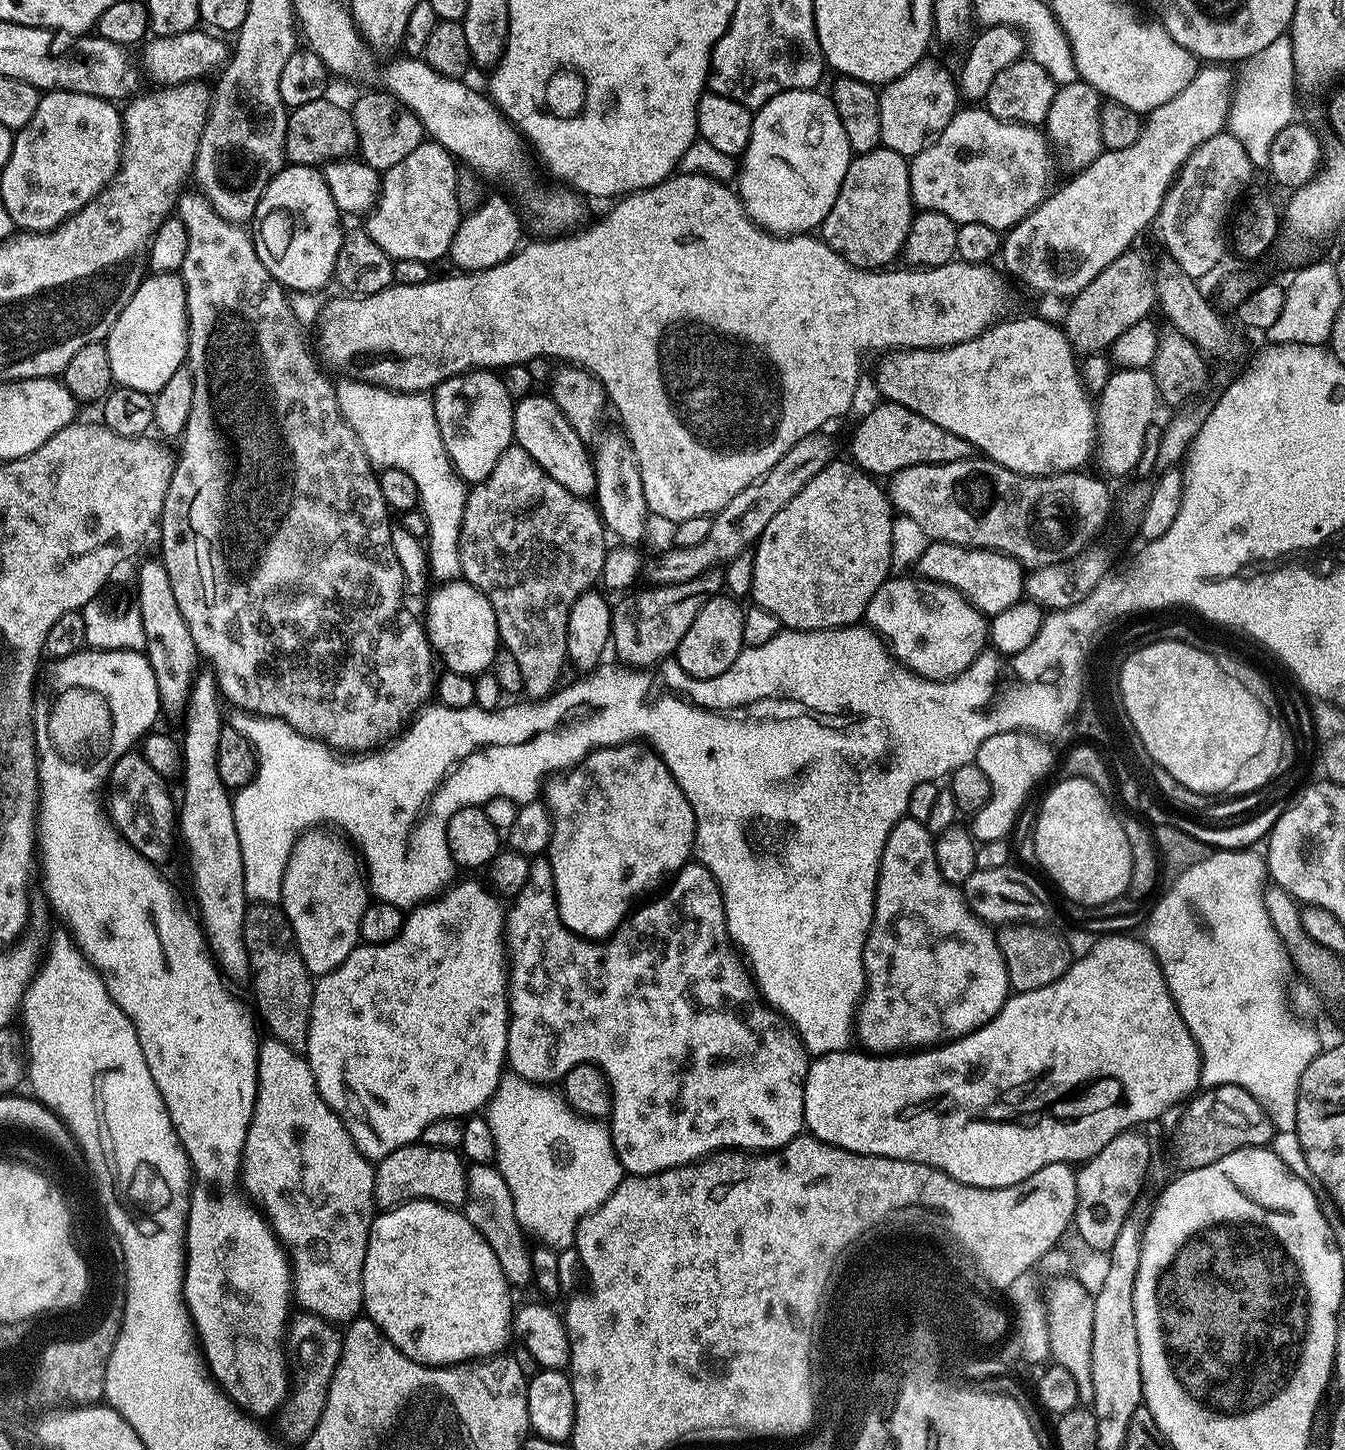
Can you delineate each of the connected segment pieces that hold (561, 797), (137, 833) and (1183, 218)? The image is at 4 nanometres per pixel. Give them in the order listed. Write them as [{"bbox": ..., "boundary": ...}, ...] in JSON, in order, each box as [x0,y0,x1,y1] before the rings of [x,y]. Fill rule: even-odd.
[{"bbox":[542,742,697,942],"boundary":[[[625,742],[589,752],[579,764],[573,764],[563,774],[553,775],[547,781],[542,796],[546,801],[548,814],[552,818],[552,841],[547,846],[546,859],[552,867],[552,877],[554,878],[554,886],[556,887],[556,905],[558,906],[564,925],[571,932],[575,933],[576,936],[583,936],[585,940],[595,940],[598,942],[603,938],[611,936],[617,926],[629,915],[633,905],[641,898],[644,898],[639,898],[639,896],[644,896],[647,892],[652,891],[652,893],[655,893],[657,891],[655,888],[660,883],[663,885],[669,877],[679,872],[685,864],[689,863],[690,857],[693,855],[697,834],[694,810],[690,806],[690,802],[686,802],[686,794],[682,794],[682,790],[678,786],[674,774],[670,774],[670,770],[666,766],[664,759],[657,754],[655,748],[649,746],[647,743]]]},{"bbox":[106,751,178,862],"boundary":[[[139,751],[128,752],[112,767],[106,785],[106,808],[117,832],[145,858],[161,862],[172,852],[172,839],[178,836],[178,808],[172,804],[165,777],[159,776],[150,762]]]},{"bbox":[1158,130,1253,278],"boundary":[[[1228,130],[1214,134],[1212,138],[1206,138],[1181,165],[1164,196],[1158,225],[1160,224],[1160,240],[1164,243],[1163,251],[1171,256],[1174,262],[1178,262],[1178,266],[1182,266],[1186,274],[1193,278],[1201,278],[1200,276],[1214,271],[1219,266],[1220,259],[1224,256],[1224,248],[1226,252],[1226,221],[1230,216],[1228,204],[1235,205],[1245,195],[1244,187],[1252,184],[1252,169],[1253,164],[1242,143]]]}]

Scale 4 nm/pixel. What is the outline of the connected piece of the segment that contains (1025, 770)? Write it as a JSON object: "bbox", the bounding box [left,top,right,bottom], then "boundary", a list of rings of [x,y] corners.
{"bbox":[970,730,1052,841],"boundary":[[[1027,730],[1018,732],[1003,732],[994,734],[982,742],[978,750],[974,763],[982,768],[983,773],[989,778],[992,787],[992,797],[980,812],[971,817],[970,831],[977,841],[1002,840],[1011,837],[1012,827],[1016,824],[1016,819],[1020,816],[1020,811],[1024,808],[1024,803],[1028,800],[1028,795],[1036,788],[1036,783],[1047,774],[1052,768],[1052,748],[1045,737]]]}

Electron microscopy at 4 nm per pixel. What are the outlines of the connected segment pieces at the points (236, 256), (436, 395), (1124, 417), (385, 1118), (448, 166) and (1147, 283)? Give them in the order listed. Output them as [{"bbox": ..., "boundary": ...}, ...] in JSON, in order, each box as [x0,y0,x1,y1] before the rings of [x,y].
[{"bbox":[158,194,434,754],"boundary":[[[199,194],[181,195],[178,218],[187,227],[188,234],[186,258],[178,272],[184,277],[188,302],[186,360],[194,378],[194,402],[190,402],[188,426],[182,433],[184,449],[178,452],[176,468],[166,490],[164,510],[158,521],[160,548],[164,551],[162,563],[170,578],[178,610],[182,610],[186,626],[190,626],[190,638],[194,638],[199,659],[209,664],[205,665],[216,678],[219,695],[227,703],[229,700],[233,709],[251,712],[253,716],[276,716],[294,726],[294,730],[303,736],[323,740],[340,754],[371,753],[396,740],[425,707],[423,704],[434,696],[434,653],[428,643],[425,625],[421,621],[419,624],[415,614],[404,608],[405,579],[391,542],[393,525],[388,524],[388,503],[382,498],[374,465],[368,461],[354,430],[340,413],[333,381],[319,376],[308,365],[300,324],[284,301],[285,291],[273,280],[266,266],[262,266],[253,237],[249,233],[247,236],[243,227],[222,219]]]},{"bbox":[431,370,514,482],"boundary":[[[469,370],[458,376],[446,378],[431,393],[434,414],[438,418],[438,430],[446,446],[448,456],[456,465],[456,473],[465,482],[478,482],[488,476],[494,462],[508,448],[513,447],[512,409],[514,401],[506,390],[503,379],[492,370]]]},{"bbox":[1094,368,1156,477],"boundary":[[[1122,368],[1109,375],[1106,386],[1098,393],[1094,404],[1094,459],[1105,472],[1105,477],[1124,476],[1127,472],[1135,473],[1139,469],[1146,428],[1154,422],[1155,416],[1152,415],[1156,412],[1156,404],[1156,379],[1152,377],[1151,371]]]},{"bbox":[306,880,508,1162],"boundary":[[[464,880],[461,884],[453,883],[439,898],[433,898],[427,904],[421,904],[407,913],[404,928],[397,940],[392,940],[389,944],[361,943],[348,955],[346,962],[342,962],[342,966],[315,981],[308,1023],[306,1059],[316,1079],[320,1097],[328,1103],[330,1110],[334,1110],[334,1114],[338,1114],[350,1138],[354,1138],[358,1150],[368,1160],[379,1162],[394,1150],[417,1143],[423,1137],[426,1126],[430,1126],[430,1122],[438,1118],[467,1118],[479,1113],[500,1085],[508,1054],[506,948],[502,943],[506,908],[503,903],[500,905],[495,900],[497,897],[491,891],[488,892],[472,880]]]},{"bbox":[366,142,462,262],"boundary":[[[425,142],[419,144],[398,166],[394,166],[389,172],[383,173],[380,199],[376,201],[376,207],[367,213],[366,230],[370,238],[393,262],[404,259],[416,259],[425,262],[433,262],[439,256],[448,256],[448,248],[452,245],[454,234],[458,230],[462,213],[456,197],[456,173],[457,161],[441,144]]]},{"bbox":[1062,250,1157,357],"boundary":[[[1129,250],[1110,266],[1106,266],[1106,270],[1098,274],[1098,278],[1094,278],[1071,299],[1072,305],[1062,322],[1064,337],[1073,353],[1081,357],[1094,356],[1111,349],[1118,334],[1149,319],[1148,311],[1157,303],[1156,285],[1149,264],[1147,266],[1136,250]]]}]

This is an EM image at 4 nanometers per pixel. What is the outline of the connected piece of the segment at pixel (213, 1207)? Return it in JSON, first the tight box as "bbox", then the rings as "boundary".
{"bbox":[184,1195,290,1416],"boundary":[[[193,1195],[188,1201],[188,1231],[186,1233],[186,1263],[184,1265],[184,1296],[189,1309],[189,1315],[198,1333],[198,1342],[205,1354],[211,1375],[216,1382],[232,1397],[236,1404],[255,1414],[264,1416],[267,1412],[275,1413],[283,1405],[290,1391],[290,1376],[284,1373],[284,1360],[280,1357],[280,1338],[285,1337],[288,1320],[288,1300],[290,1304],[290,1270],[287,1257],[280,1247],[272,1228],[259,1211],[250,1207],[241,1196],[220,1196],[215,1200],[212,1196]]]}

